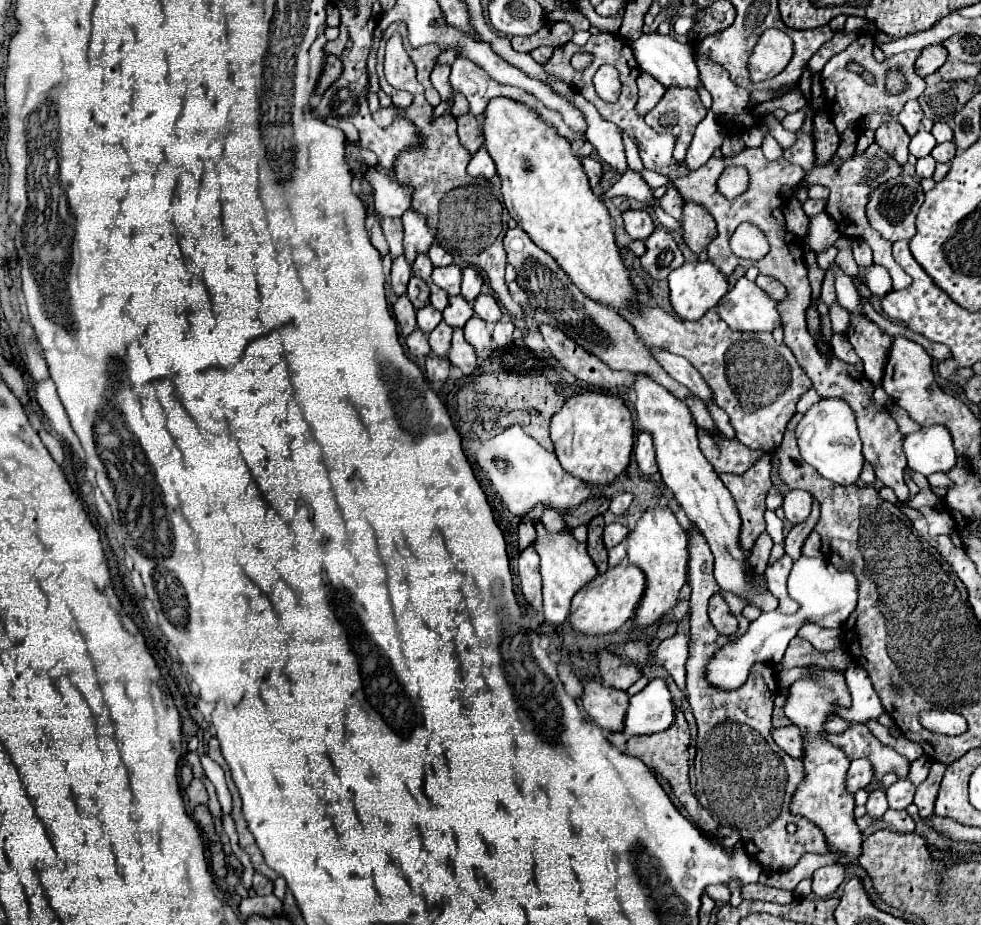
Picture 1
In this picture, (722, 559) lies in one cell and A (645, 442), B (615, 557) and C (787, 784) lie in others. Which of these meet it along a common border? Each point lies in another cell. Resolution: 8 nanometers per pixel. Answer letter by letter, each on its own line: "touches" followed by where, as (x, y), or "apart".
A: touches (653, 446)
B: apart
C: touches (713, 565)

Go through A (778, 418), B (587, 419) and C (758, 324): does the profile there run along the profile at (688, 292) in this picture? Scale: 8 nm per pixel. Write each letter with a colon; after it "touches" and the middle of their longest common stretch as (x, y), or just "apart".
A: touches (694, 320)
B: apart
C: touches (722, 297)

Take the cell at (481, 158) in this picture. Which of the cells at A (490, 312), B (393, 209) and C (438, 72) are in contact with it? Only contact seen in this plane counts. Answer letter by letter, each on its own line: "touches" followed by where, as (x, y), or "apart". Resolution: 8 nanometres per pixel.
A: apart
B: apart
C: apart

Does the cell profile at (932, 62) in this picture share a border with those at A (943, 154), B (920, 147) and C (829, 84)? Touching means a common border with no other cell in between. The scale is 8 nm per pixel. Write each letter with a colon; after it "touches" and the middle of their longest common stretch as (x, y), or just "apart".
A: apart
B: apart
C: touches (914, 66)

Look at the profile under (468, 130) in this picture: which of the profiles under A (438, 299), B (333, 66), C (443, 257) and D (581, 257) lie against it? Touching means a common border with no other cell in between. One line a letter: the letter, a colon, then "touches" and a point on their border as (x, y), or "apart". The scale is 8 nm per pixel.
A: apart
B: apart
C: apart
D: touches (481, 131)

